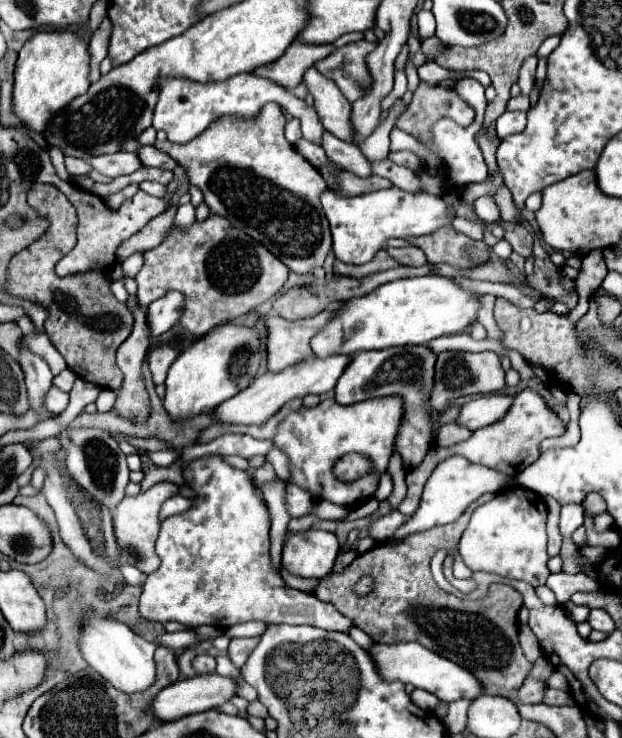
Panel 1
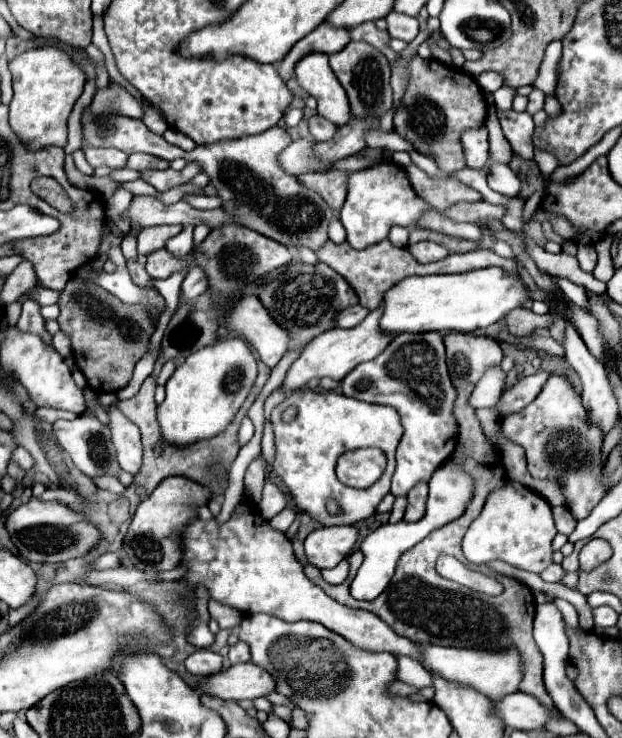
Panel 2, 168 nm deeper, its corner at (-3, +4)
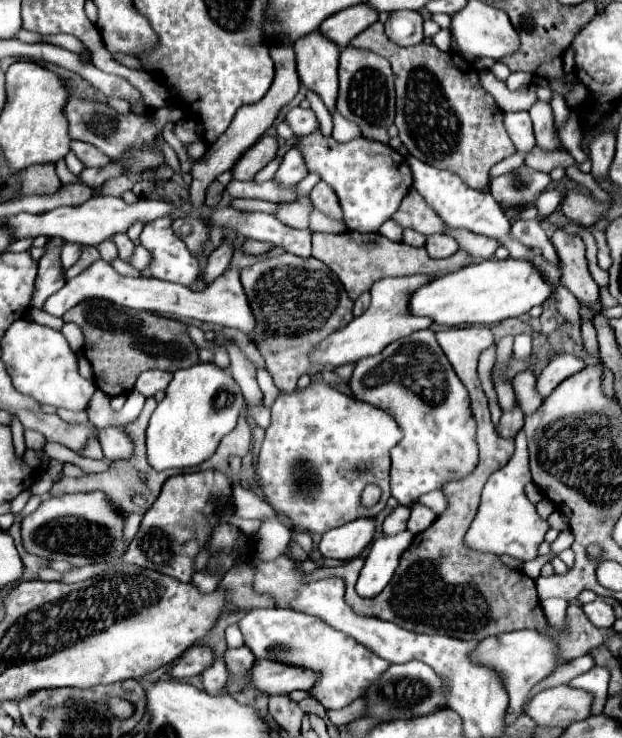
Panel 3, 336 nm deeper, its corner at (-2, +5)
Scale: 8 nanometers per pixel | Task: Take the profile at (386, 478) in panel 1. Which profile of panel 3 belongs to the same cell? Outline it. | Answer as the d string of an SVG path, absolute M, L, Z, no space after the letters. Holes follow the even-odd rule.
M430 329L402 337L390 343L382 353L358 361L354 375L350 379L350 389L356 399L390 413L398 421L398 427L404 433L404 439L390 453L392 457L390 487L392 487L392 497L396 497L400 505L412 505L420 495L442 489L444 483L448 481L464 479L478 465L476 421L472 417L468 391L454 373L452 365L448 363L446 355L442 353Z

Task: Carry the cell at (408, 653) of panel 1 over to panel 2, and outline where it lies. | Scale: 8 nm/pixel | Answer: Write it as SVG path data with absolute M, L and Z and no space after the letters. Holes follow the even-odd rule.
M423 644L419 648L419 658L425 670L431 674L455 682L459 686L469 686L481 694L485 694L489 700L499 700L503 694L511 694L519 686L519 678L523 674L519 654L515 650L507 652L479 652L479 650L463 650L463 648L443 648L433 644Z

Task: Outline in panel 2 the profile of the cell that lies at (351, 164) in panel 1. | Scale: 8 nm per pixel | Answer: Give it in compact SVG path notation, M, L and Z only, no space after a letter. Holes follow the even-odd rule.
M313 116L309 120L309 132L311 132L311 136L313 136L315 142L329 142L335 136L337 126L331 124L331 122L327 122L321 116Z

